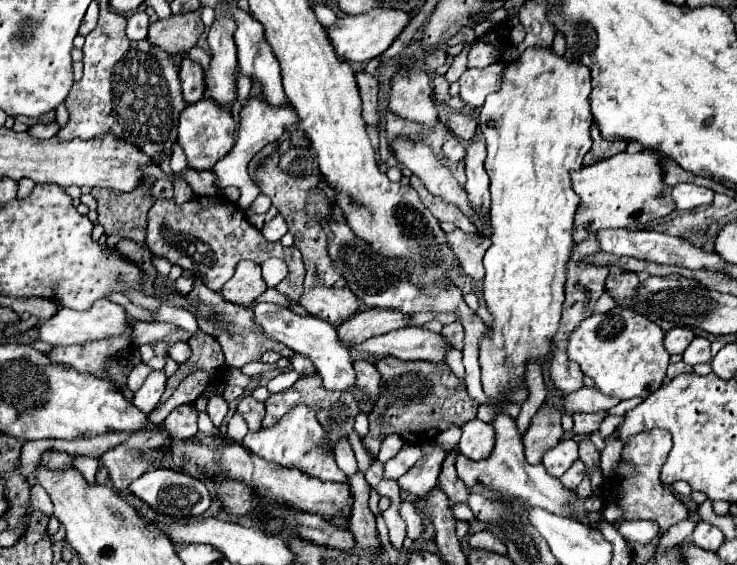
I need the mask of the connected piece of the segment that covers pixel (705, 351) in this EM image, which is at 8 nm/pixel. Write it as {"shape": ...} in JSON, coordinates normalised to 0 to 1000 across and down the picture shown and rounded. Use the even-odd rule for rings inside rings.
{"shape":[[[942,598],[936,605],[936,612],[928,619],[928,641],[931,644],[950,644],[950,641],[963,641],[966,627],[963,627],[963,602],[958,598]]]}

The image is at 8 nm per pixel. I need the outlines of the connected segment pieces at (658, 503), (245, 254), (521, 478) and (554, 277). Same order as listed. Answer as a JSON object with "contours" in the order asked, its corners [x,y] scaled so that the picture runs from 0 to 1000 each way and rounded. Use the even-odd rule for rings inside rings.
{"contours":[[[[879,761],[871,765],[860,775],[852,779],[852,786],[844,796],[844,811],[863,818],[866,842],[855,846],[828,846],[822,857],[822,867],[817,867],[817,885],[820,892],[839,892],[849,903],[847,920],[887,920],[896,927],[896,938],[906,938],[912,927],[934,917],[934,903],[928,903],[928,892],[912,874],[912,867],[904,867],[896,853],[896,828],[904,818],[904,804],[909,800],[912,789],[912,772],[906,761]],[[931,906],[931,910],[928,910]]],[[[269,347],[269,350],[261,350],[250,361],[239,361],[236,350],[217,350],[209,358],[209,365],[204,368],[201,375],[201,414],[198,414],[198,435],[204,439],[204,446],[209,453],[217,453],[217,457],[225,457],[231,467],[242,467],[247,471],[250,478],[258,478],[263,485],[271,488],[271,496],[285,510],[285,513],[293,513],[299,517],[299,510],[312,496],[312,488],[318,485],[318,474],[326,460],[342,460],[347,467],[364,460],[366,453],[374,453],[374,457],[383,457],[393,481],[391,488],[380,499],[380,520],[391,524],[396,535],[404,535],[407,520],[412,517],[412,464],[410,464],[410,450],[402,435],[393,435],[393,439],[385,439],[380,428],[361,428],[361,421],[355,421],[355,411],[350,404],[345,404],[336,389],[334,389],[334,379],[312,354],[307,354],[304,347]]],[[[673,733],[668,743],[668,754],[673,761],[673,789],[662,811],[651,816],[640,816],[627,804],[619,807],[619,835],[621,846],[632,857],[632,864],[643,874],[654,874],[659,881],[697,881],[719,899],[735,899],[746,903],[760,913],[771,913],[779,920],[787,920],[798,927],[798,917],[803,906],[814,906],[814,881],[787,881],[782,871],[768,867],[757,846],[749,846],[735,821],[722,825],[711,811],[711,789],[708,789],[708,768],[703,768],[700,747],[689,733]]],[[[714,85],[703,106],[684,120],[678,159],[659,170],[651,195],[649,227],[659,248],[640,248],[632,262],[632,340],[640,368],[649,375],[665,372],[668,340],[668,435],[657,453],[657,531],[659,545],[670,559],[665,591],[651,609],[651,651],[654,687],[659,701],[689,704],[689,690],[711,680],[711,655],[719,634],[735,637],[746,627],[749,595],[757,584],[760,545],[765,535],[768,471],[773,464],[776,439],[776,386],[784,368],[784,343],[773,329],[773,301],[787,301],[795,269],[803,258],[801,244],[801,124],[779,106],[754,99],[749,85]]]]}

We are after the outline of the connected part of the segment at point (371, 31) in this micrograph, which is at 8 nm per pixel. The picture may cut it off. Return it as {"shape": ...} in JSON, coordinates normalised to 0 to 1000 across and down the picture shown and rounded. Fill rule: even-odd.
{"shape":[[[507,14],[486,28],[461,28],[450,50],[442,50],[442,57],[459,92],[459,103],[467,103],[472,110],[499,110],[521,96],[529,85],[529,78],[540,67],[540,60],[554,46],[556,35],[559,35],[559,21],[551,25],[548,18]]]}

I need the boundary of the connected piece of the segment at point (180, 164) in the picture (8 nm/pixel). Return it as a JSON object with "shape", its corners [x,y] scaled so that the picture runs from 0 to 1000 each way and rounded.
{"shape":[[[239,251],[239,258],[233,262],[233,280],[231,280],[231,297],[242,308],[242,304],[247,304],[250,297],[252,297],[252,276],[250,276],[250,269],[247,269],[247,262],[242,258],[242,251]]]}

